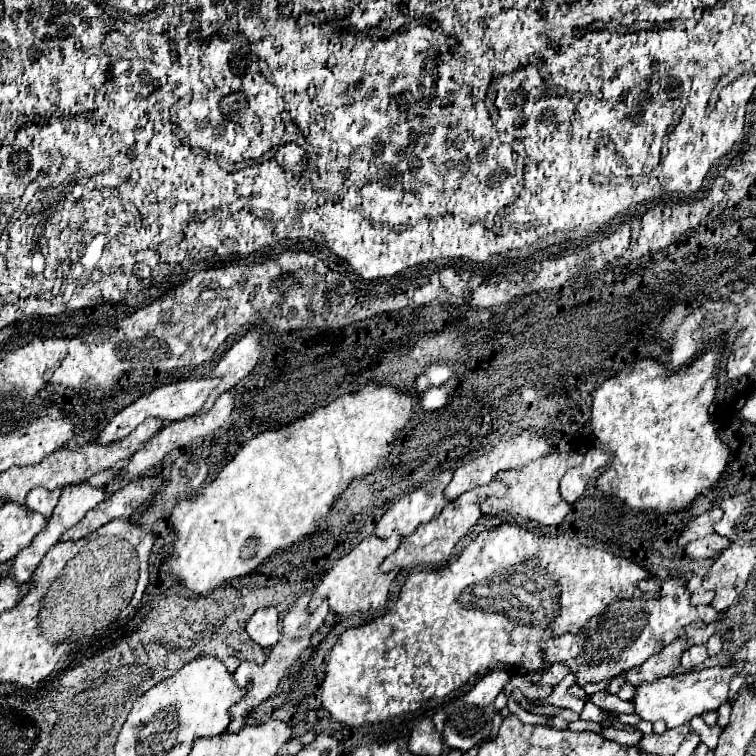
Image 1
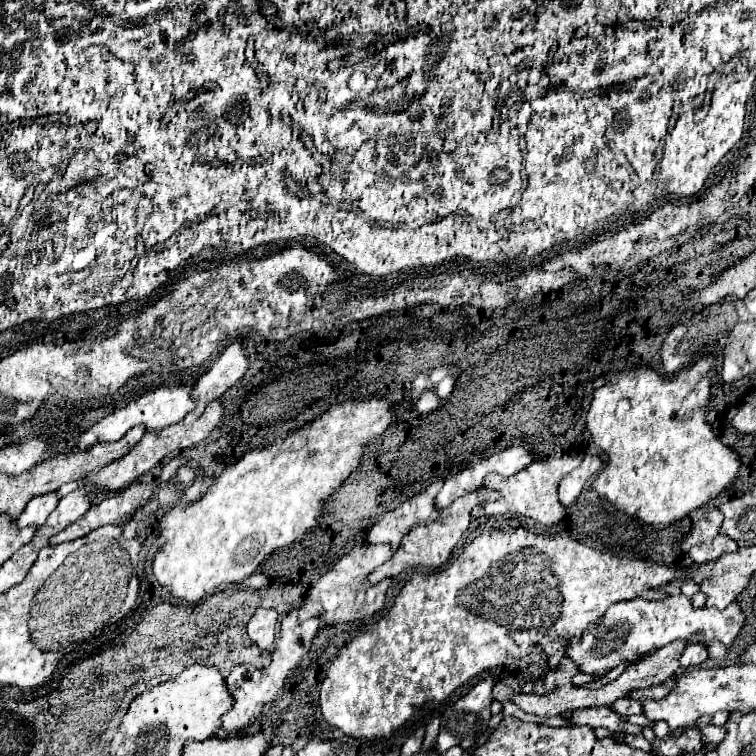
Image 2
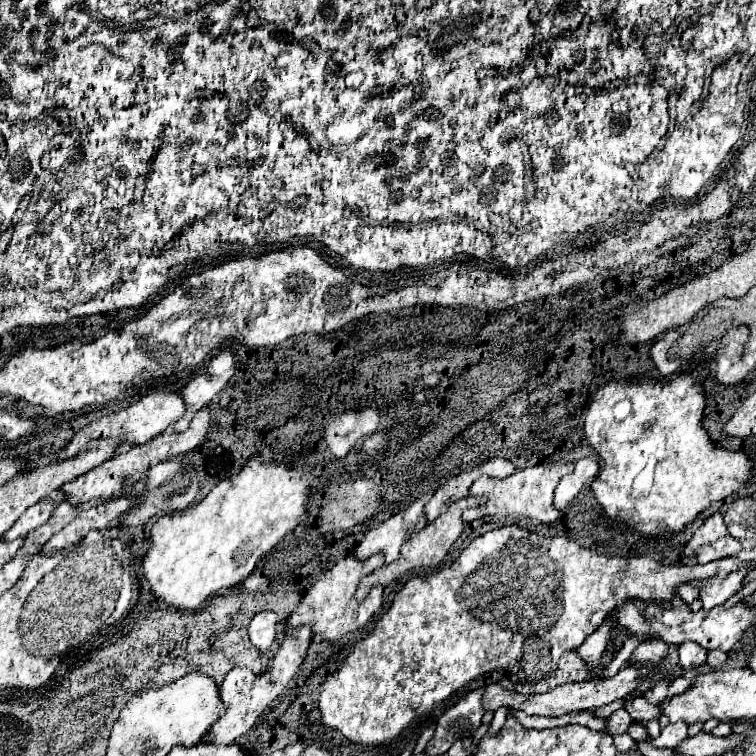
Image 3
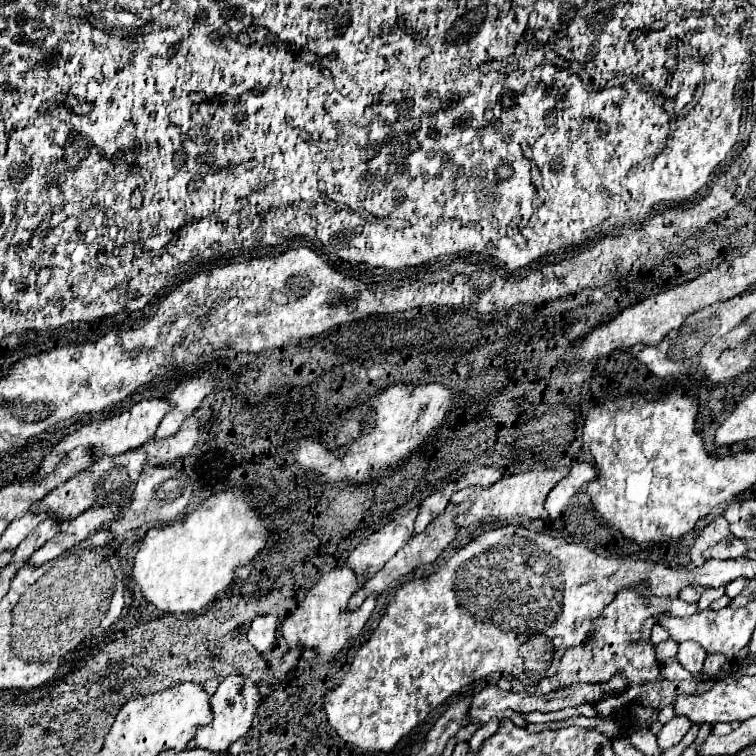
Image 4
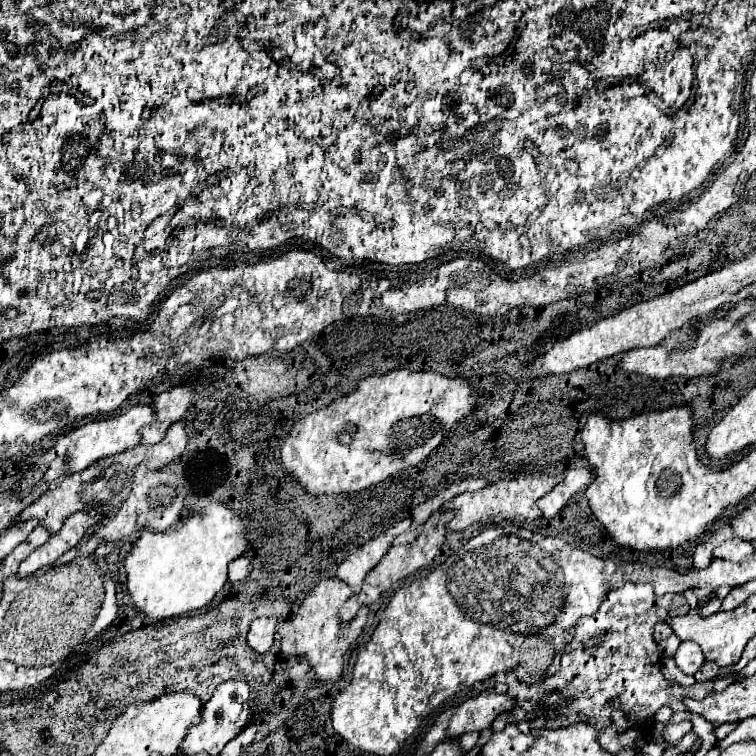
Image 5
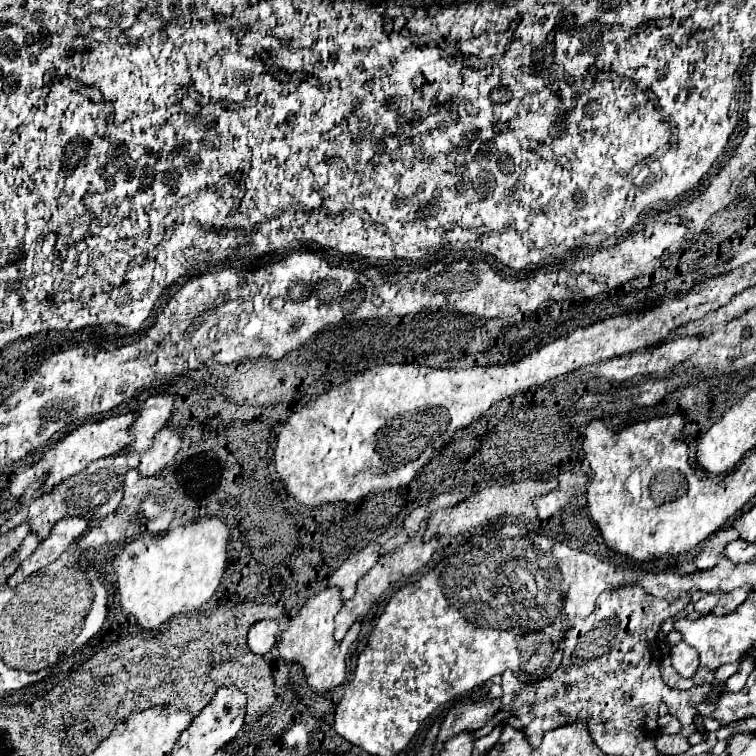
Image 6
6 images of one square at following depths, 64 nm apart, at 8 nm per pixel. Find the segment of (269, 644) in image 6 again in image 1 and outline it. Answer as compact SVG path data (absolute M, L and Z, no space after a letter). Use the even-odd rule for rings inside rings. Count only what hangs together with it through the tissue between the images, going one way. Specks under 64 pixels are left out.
M260 608L256 610L250 620L246 622L246 632L254 642L258 642L262 648L270 648L278 644L280 630L278 630L278 610L276 608Z

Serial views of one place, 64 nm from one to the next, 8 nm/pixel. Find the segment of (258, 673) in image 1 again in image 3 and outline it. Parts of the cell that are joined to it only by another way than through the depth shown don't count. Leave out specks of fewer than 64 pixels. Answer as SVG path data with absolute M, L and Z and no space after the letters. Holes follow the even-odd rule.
M288 624L284 626L284 640L280 642L280 648L272 660L272 666L268 672L264 674L254 674L252 670L248 668L234 668L226 680L220 684L220 694L222 694L222 700L224 700L224 706L226 706L226 712L220 720L216 720L214 728L208 732L208 736L202 740L202 742L212 742L212 744L230 744L232 740L238 740L240 736L244 736L256 722L256 718L270 706L270 702L274 698L280 696L280 692L286 688L288 680L298 672L300 664L304 662L304 656L308 654L308 646L312 642L312 626L310 624L304 624L300 626L298 630L298 636L290 636L288 632Z

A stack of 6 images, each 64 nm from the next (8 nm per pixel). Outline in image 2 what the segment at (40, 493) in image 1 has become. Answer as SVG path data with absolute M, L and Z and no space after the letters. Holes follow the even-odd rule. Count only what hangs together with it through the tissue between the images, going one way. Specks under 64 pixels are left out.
M48 492L48 494L40 494L40 496L34 496L24 512L20 514L18 518L18 524L24 528L28 524L38 524L42 526L44 520L50 516L50 512L58 506L58 494L56 492Z

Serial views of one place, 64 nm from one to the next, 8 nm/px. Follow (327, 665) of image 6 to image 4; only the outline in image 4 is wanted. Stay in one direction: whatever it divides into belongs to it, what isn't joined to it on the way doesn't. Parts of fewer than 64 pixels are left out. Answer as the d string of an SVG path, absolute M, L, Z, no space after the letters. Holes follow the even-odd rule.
M348 564L338 566L332 572L324 574L314 584L314 588L310 588L302 604L292 614L288 614L282 624L282 634L284 634L288 648L294 648L294 646L314 648L322 662L334 660L334 656L338 656L338 652L345 650L348 642L360 634L372 610L376 608L378 594L370 594L358 610L354 612L348 610L348 600L356 590L360 590L360 582L356 580L356 572Z

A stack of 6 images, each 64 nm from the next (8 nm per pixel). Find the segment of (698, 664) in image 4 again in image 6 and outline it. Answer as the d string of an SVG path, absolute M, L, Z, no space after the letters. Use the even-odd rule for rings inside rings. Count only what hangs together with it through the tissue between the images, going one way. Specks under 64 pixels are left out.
M684 640L678 642L678 644L672 648L670 658L672 658L672 666L674 666L684 678L692 678L694 672L698 670L698 664L700 664L696 648L692 648L690 644L684 644Z

